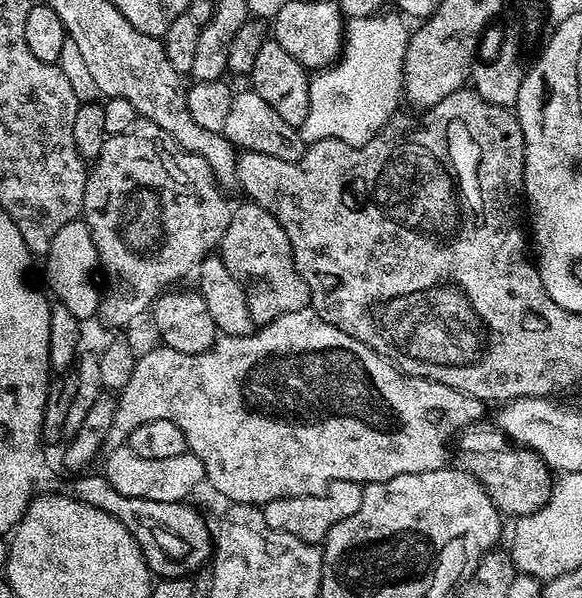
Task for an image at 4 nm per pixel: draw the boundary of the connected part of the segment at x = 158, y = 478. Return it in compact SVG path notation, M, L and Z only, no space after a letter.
M127 447L119 449L109 449L107 455L109 458L105 461L103 475L119 491L119 495L131 495L135 499L155 499L155 503L175 503L176 501L185 501L197 489L197 484L205 481L205 468L203 463L199 463L196 455L186 451L183 455L174 455L167 459L143 459L143 455L135 455Z

